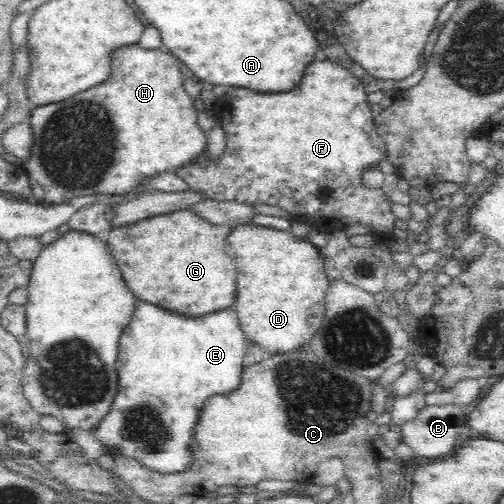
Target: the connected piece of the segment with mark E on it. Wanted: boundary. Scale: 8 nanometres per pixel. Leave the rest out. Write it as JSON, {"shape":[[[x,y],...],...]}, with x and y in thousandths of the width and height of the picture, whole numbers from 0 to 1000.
{"shape":[[[274,597],[262,635],[242,661],[228,726],[236,746],[234,778],[226,786],[218,817],[185,853],[187,869],[202,885],[210,905],[246,905],[274,913],[278,925],[312,940],[369,937],[389,913],[377,881],[385,877],[385,857],[397,829],[393,806],[401,817],[417,786],[448,786],[464,778],[480,758],[486,728],[480,710],[492,694],[492,679],[476,651],[470,621],[454,609],[401,631],[371,631]]]}

